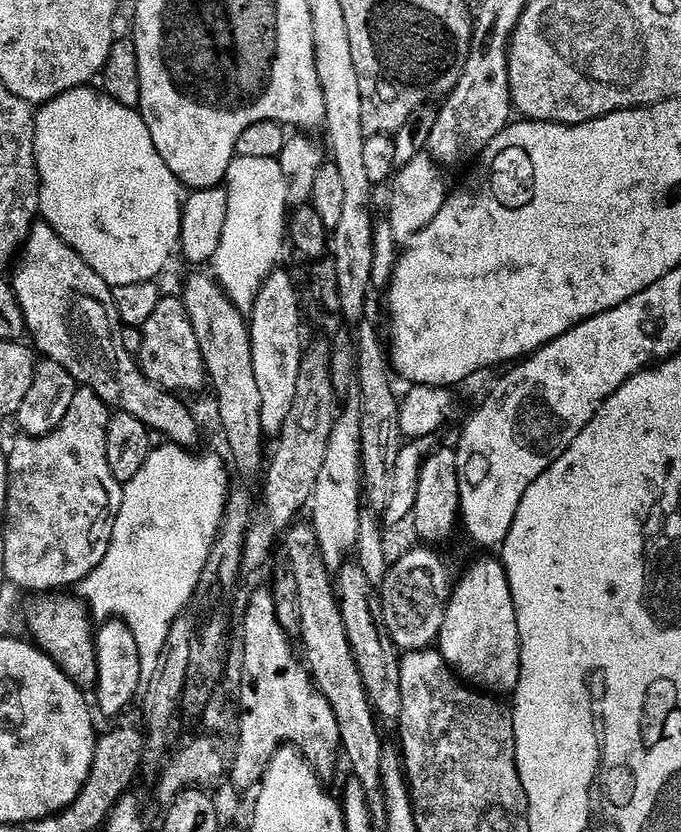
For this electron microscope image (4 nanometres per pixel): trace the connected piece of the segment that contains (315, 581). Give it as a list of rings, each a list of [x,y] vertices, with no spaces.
[[[301,522],[293,523],[292,527],[288,529],[286,535],[282,540],[282,552],[284,548],[284,552],[288,555],[288,568],[287,571],[294,578],[294,582],[296,583],[296,593],[298,594],[298,598],[300,599],[300,632],[302,637],[304,636],[304,644],[308,647],[308,660],[306,656],[306,664],[310,669],[310,675],[313,680],[316,682],[316,689],[319,690],[322,695],[326,698],[326,702],[330,702],[330,706],[334,710],[334,718],[338,718],[338,730],[340,731],[340,746],[342,749],[343,759],[346,761],[346,764],[349,764],[352,767],[352,774],[355,776],[355,779],[358,779],[362,782],[362,786],[367,790],[370,794],[376,794],[381,791],[381,782],[380,782],[380,771],[382,770],[382,754],[384,753],[384,749],[386,747],[385,741],[380,741],[380,728],[381,725],[378,723],[378,717],[373,709],[373,706],[370,701],[368,701],[368,691],[366,690],[366,686],[362,682],[362,674],[358,670],[358,666],[356,665],[356,659],[354,658],[354,654],[352,653],[352,647],[350,646],[350,642],[346,638],[346,626],[344,625],[344,619],[342,618],[342,614],[340,613],[340,602],[338,599],[338,588],[334,583],[333,573],[326,566],[326,562],[322,554],[320,553],[320,546],[318,544],[318,538],[316,537],[316,531],[312,529],[311,523],[304,522],[304,524],[300,524]]]

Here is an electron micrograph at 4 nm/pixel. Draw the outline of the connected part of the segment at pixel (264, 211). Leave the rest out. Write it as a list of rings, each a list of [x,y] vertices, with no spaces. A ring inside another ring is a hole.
[[[233,156],[226,177],[226,226],[222,234],[222,242],[218,246],[214,257],[214,275],[219,280],[229,298],[236,303],[241,312],[251,313],[255,300],[259,296],[260,288],[272,272],[276,271],[281,263],[280,255],[286,248],[286,233],[290,228],[290,207],[287,202],[287,182],[282,172],[279,159],[246,158]]]

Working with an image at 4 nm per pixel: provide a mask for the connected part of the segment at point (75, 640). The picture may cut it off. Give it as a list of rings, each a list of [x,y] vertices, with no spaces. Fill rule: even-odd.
[[[40,594],[35,597],[36,600],[28,608],[28,628],[32,631],[31,639],[36,647],[42,649],[51,660],[55,662],[64,671],[75,684],[80,685],[81,689],[88,690],[95,685],[97,679],[97,649],[96,637],[94,631],[93,617],[86,607],[83,599],[68,596],[72,594]]]

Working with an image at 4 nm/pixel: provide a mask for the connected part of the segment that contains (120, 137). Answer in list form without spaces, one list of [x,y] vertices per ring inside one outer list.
[[[85,86],[82,88],[75,88],[74,90],[70,90],[66,94],[62,94],[58,98],[54,98],[48,104],[39,105],[38,111],[35,113],[36,117],[36,168],[40,171],[40,210],[39,215],[42,217],[43,223],[48,224],[59,236],[63,236],[65,240],[67,240],[68,245],[71,246],[75,252],[83,258],[90,265],[90,267],[98,273],[104,281],[108,284],[108,287],[113,289],[118,286],[134,286],[134,282],[146,282],[148,280],[155,281],[158,277],[156,277],[166,266],[166,264],[170,260],[170,256],[175,254],[177,248],[179,247],[180,242],[180,232],[181,232],[181,214],[183,212],[183,197],[180,196],[180,192],[182,193],[182,186],[177,180],[176,175],[170,170],[168,166],[166,166],[165,160],[162,158],[160,154],[158,154],[157,147],[154,146],[154,142],[150,138],[150,130],[146,126],[146,122],[144,121],[144,117],[140,115],[139,111],[134,108],[127,108],[126,106],[122,106],[121,104],[114,99],[113,96],[108,95],[107,92],[103,90],[97,90],[95,92],[95,87]]]

